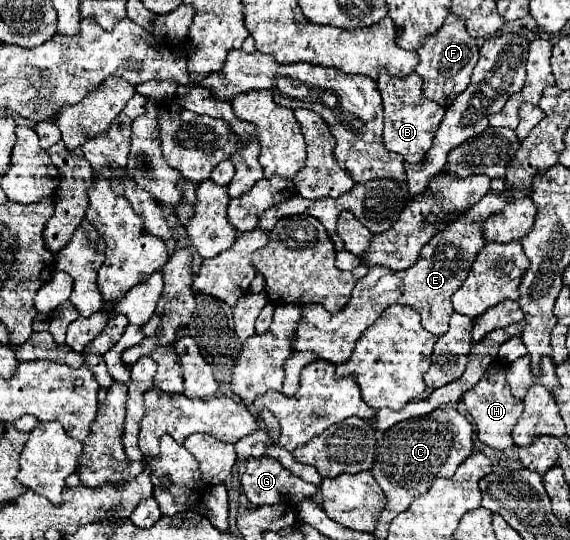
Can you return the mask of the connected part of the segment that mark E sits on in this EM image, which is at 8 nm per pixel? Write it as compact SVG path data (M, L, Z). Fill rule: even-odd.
M490 191L484 195L474 207L470 207L464 215L452 221L442 233L436 233L426 247L422 249L414 267L404 271L392 271L390 267L368 267L368 275L362 277L346 307L338 313L328 313L324 307L318 305L304 305L302 319L298 323L294 351L310 351L316 353L320 359L330 359L332 363L346 363L354 351L354 343L358 337L382 315L382 311L394 303L408 305L416 309L422 317L422 327L434 335L442 335L448 331L448 319L454 313L452 295L462 287L478 251L486 245L484 239L484 221L508 203L506 195L496 195Z

